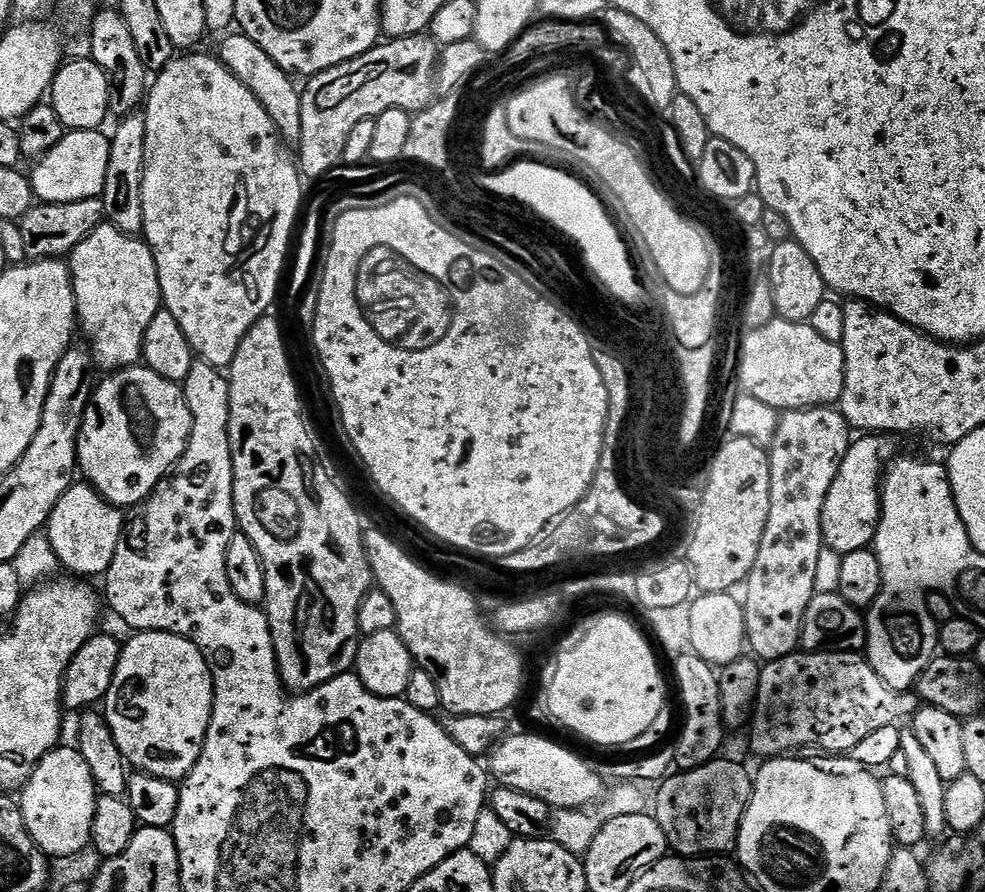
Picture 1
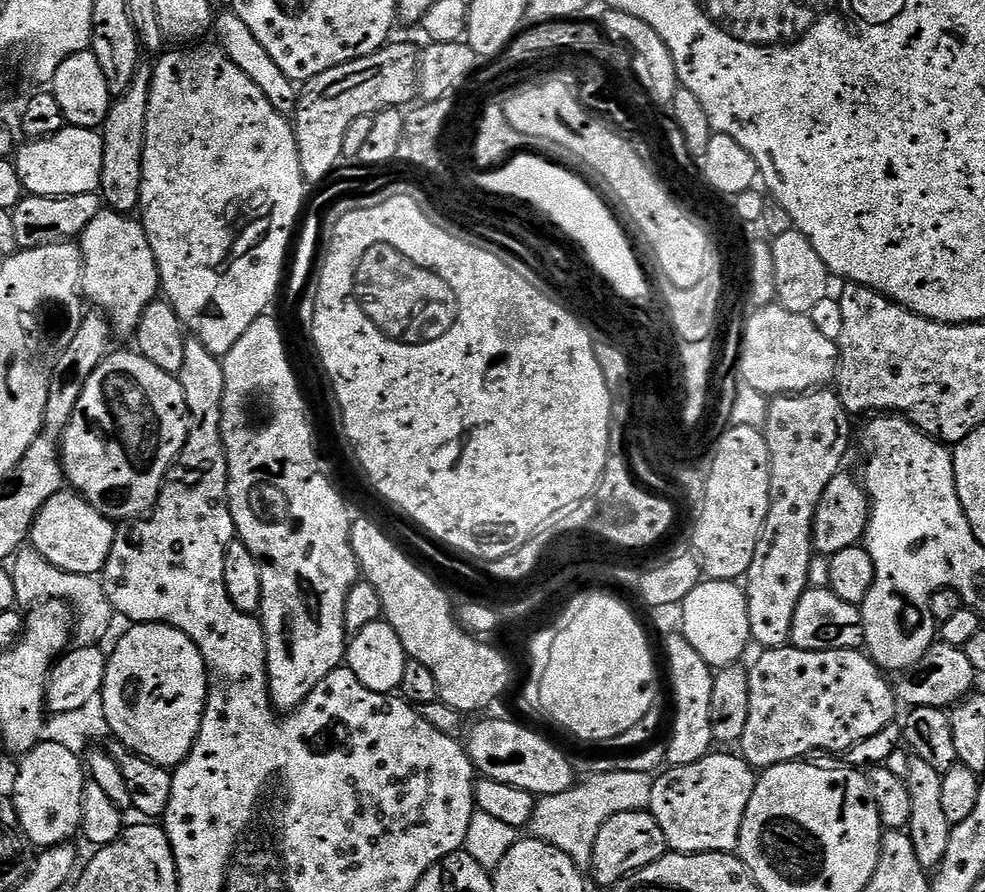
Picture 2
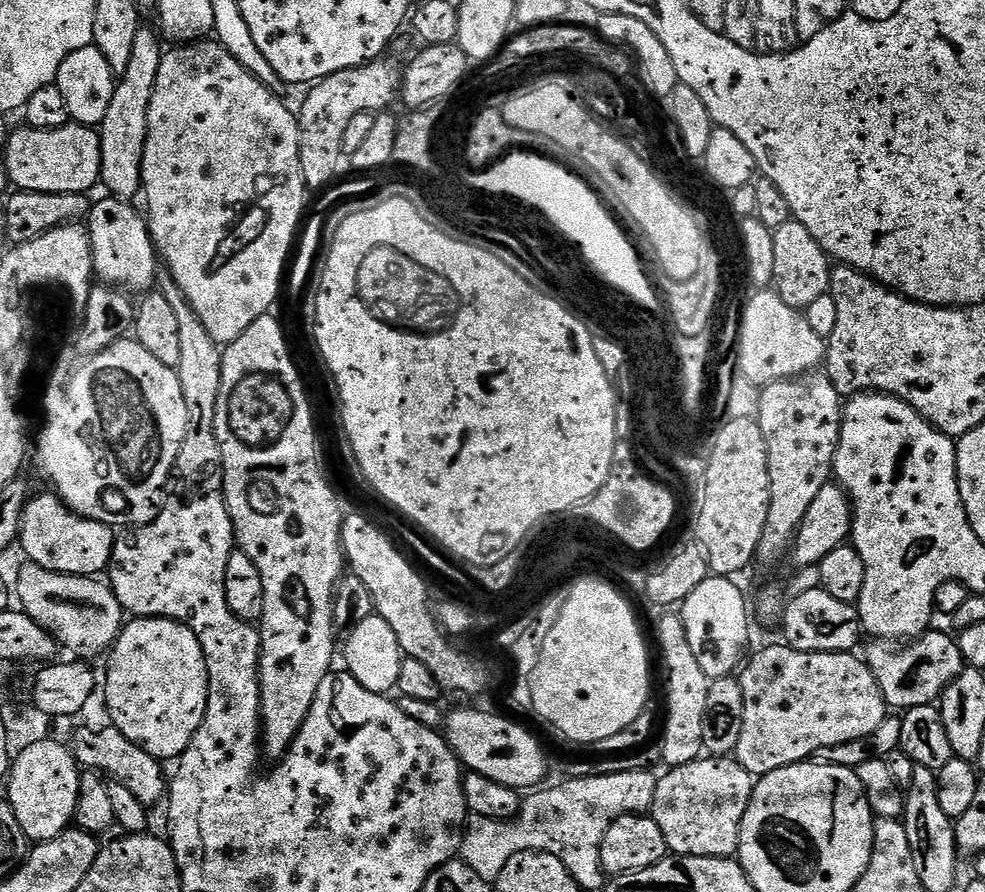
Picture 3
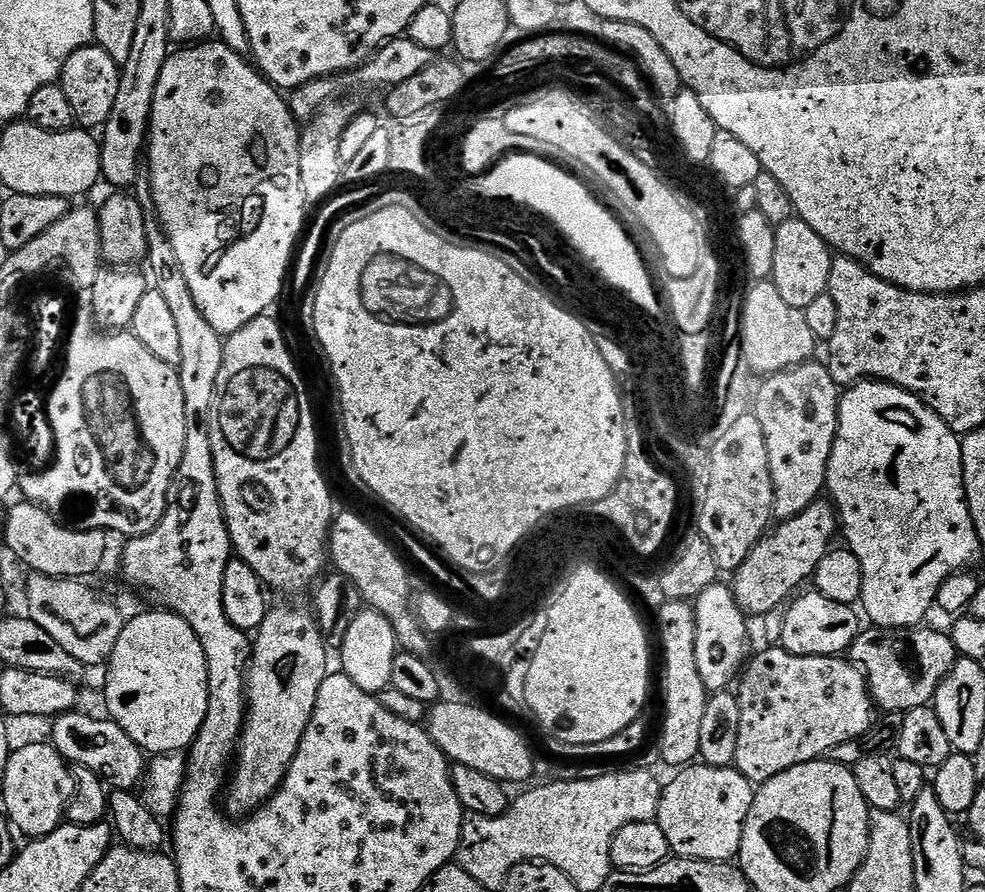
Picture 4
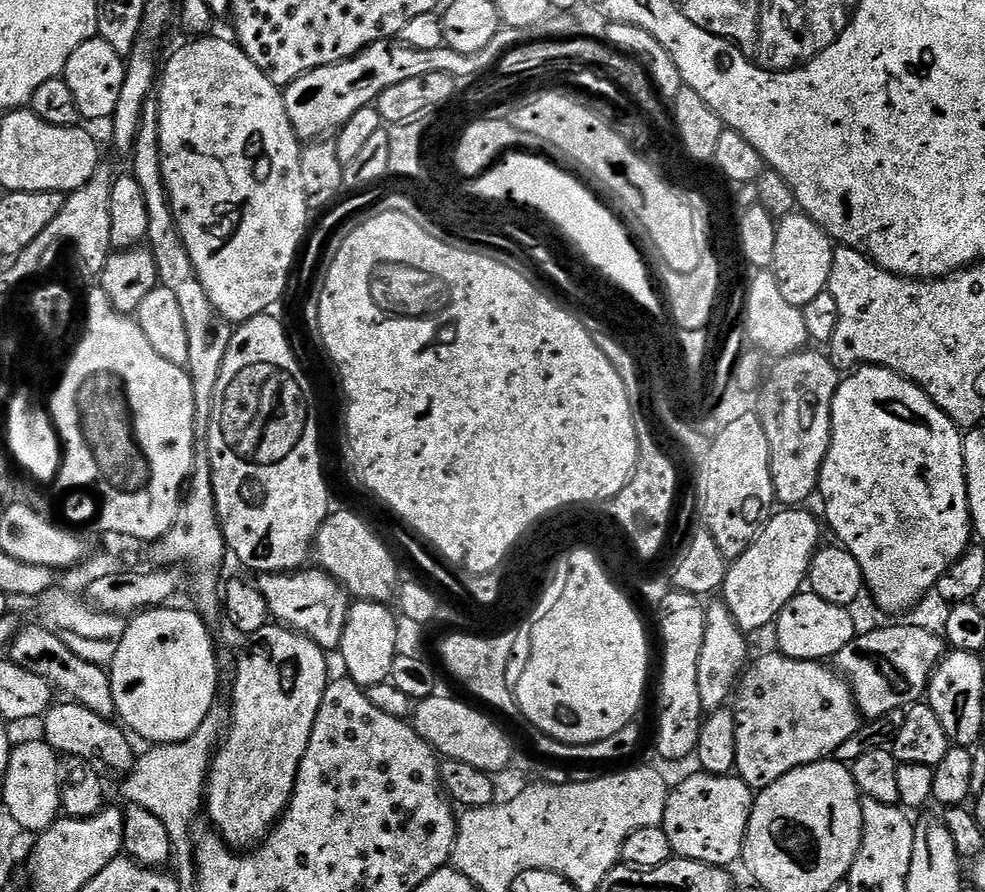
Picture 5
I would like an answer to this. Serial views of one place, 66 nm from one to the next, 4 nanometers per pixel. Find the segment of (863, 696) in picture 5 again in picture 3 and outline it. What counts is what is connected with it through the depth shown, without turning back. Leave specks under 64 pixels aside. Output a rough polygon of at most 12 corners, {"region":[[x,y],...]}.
{"region":[[944,632],[862,656],[892,710],[935,705],[966,667]]}

